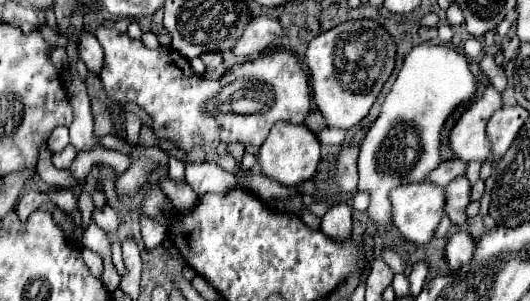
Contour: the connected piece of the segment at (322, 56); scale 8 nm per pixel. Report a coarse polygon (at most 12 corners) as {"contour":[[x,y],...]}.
{"contour":[[373,19],[341,23],[307,47],[325,125],[351,129],[395,65]]}

